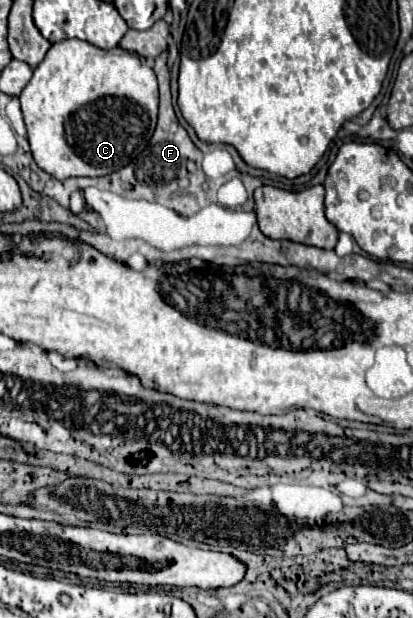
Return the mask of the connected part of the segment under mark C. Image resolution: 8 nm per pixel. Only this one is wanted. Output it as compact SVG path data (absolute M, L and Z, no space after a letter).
M64 39L54 43L44 61L34 69L30 83L20 95L20 103L30 149L40 169L62 181L68 177L100 177L122 169L148 145L156 127L158 83L146 61L130 51L120 47L104 51L80 39Z

